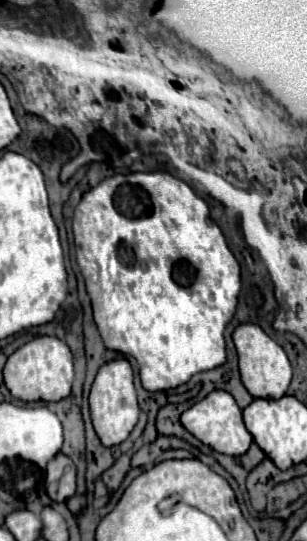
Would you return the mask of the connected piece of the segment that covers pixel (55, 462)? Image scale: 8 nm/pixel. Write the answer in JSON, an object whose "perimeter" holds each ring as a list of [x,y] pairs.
{"perimeter":[[[58,453],[50,463],[46,471],[46,493],[52,501],[66,501],[76,491],[76,467],[74,463],[64,455]]]}

